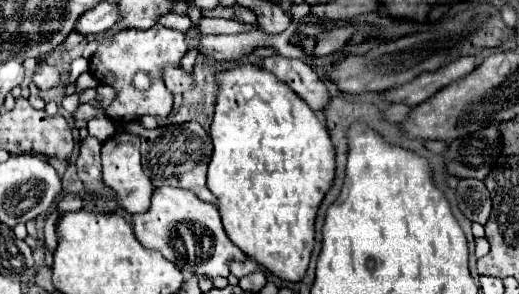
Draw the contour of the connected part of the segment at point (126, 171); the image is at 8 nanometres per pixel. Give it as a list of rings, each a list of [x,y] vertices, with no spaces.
[[[120,131],[114,137],[110,137],[102,145],[102,165],[104,165],[102,179],[110,189],[116,191],[122,209],[126,209],[128,213],[144,213],[148,209],[148,205],[150,205],[154,185],[148,179],[148,175],[142,171],[140,137],[136,133],[128,133],[128,131]]]

